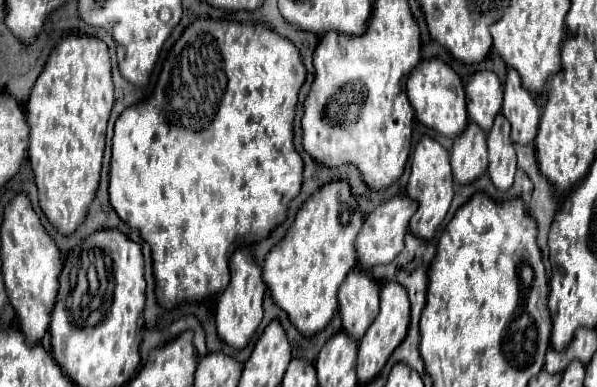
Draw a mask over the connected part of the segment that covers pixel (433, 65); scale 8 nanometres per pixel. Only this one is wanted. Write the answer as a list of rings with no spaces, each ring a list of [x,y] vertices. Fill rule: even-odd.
[[[426,59],[418,65],[416,71],[406,81],[406,93],[408,99],[416,111],[416,119],[424,123],[426,127],[438,131],[444,137],[460,137],[468,125],[468,113],[466,113],[466,95],[464,95],[464,83],[462,79],[442,61],[442,59]]]

